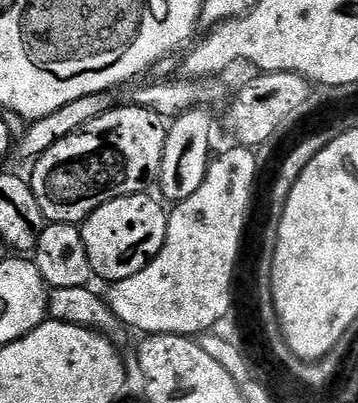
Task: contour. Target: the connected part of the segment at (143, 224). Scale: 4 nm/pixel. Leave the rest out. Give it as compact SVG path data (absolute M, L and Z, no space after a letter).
M145 192L110 200L84 219L80 231L86 244L86 256L90 256L90 268L97 279L105 278L108 284L126 280L142 272L142 268L158 256L166 240L169 211L159 197L151 198L150 195Z

